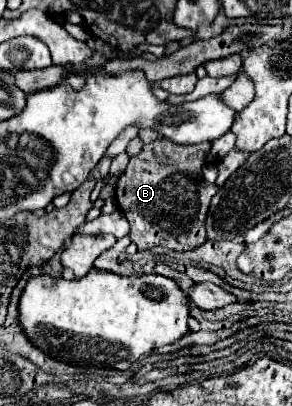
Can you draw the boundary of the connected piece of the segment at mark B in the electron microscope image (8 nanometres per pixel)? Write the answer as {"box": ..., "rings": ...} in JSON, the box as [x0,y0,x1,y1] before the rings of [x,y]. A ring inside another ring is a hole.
{"box":[115,139,217,251],"rings":[[[155,139],[149,145],[143,145],[141,153],[131,157],[127,169],[123,175],[119,175],[119,181],[115,185],[115,201],[119,211],[127,217],[131,231],[129,237],[137,245],[137,251],[151,249],[155,245],[163,245],[173,251],[193,251],[201,243],[205,243],[205,217],[209,209],[211,197],[217,193],[217,185],[203,181],[201,169],[205,165],[205,157],[211,143],[197,143],[197,145],[177,145],[169,139]]]}

